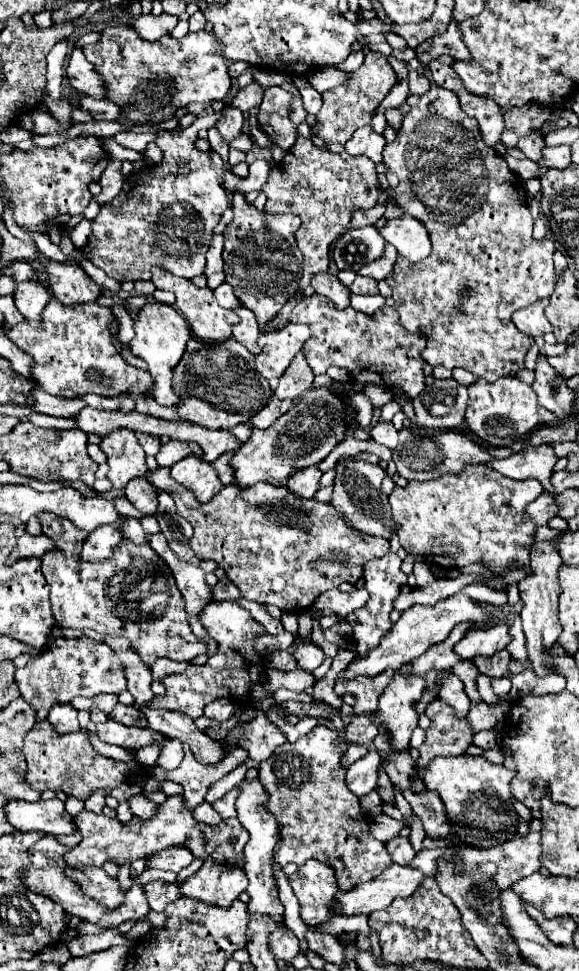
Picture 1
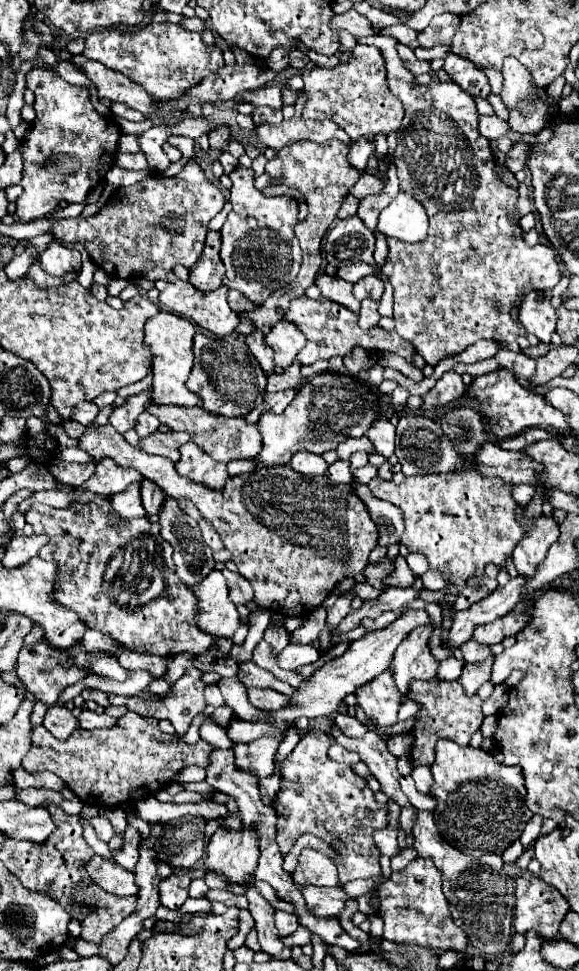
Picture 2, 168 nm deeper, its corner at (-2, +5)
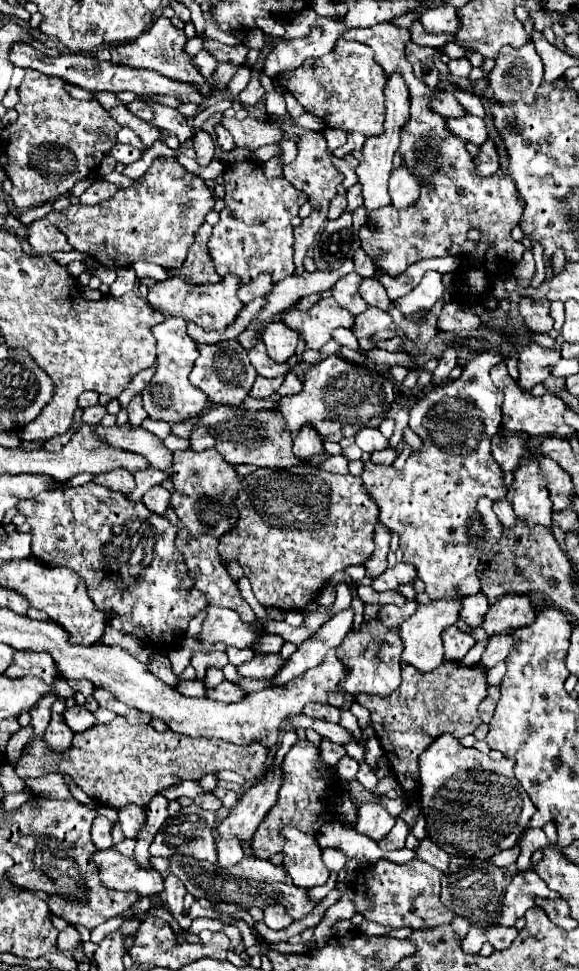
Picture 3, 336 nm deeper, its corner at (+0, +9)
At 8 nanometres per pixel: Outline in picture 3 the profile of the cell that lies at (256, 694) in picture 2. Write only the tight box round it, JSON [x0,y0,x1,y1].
[206,680,246,702]

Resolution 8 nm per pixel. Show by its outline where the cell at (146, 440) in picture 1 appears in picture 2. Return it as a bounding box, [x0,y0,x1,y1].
[134,410,160,438]

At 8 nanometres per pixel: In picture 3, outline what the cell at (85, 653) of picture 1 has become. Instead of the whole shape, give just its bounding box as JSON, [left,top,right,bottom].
[4,650,62,686]

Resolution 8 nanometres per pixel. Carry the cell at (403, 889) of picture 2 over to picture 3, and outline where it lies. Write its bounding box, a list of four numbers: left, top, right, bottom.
[354,858,454,930]

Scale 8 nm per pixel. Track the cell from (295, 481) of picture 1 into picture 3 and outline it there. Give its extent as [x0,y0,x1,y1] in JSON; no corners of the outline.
[292,426,326,462]

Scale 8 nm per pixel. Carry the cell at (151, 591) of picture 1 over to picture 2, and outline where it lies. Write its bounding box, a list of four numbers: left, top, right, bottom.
[26,496,214,658]

